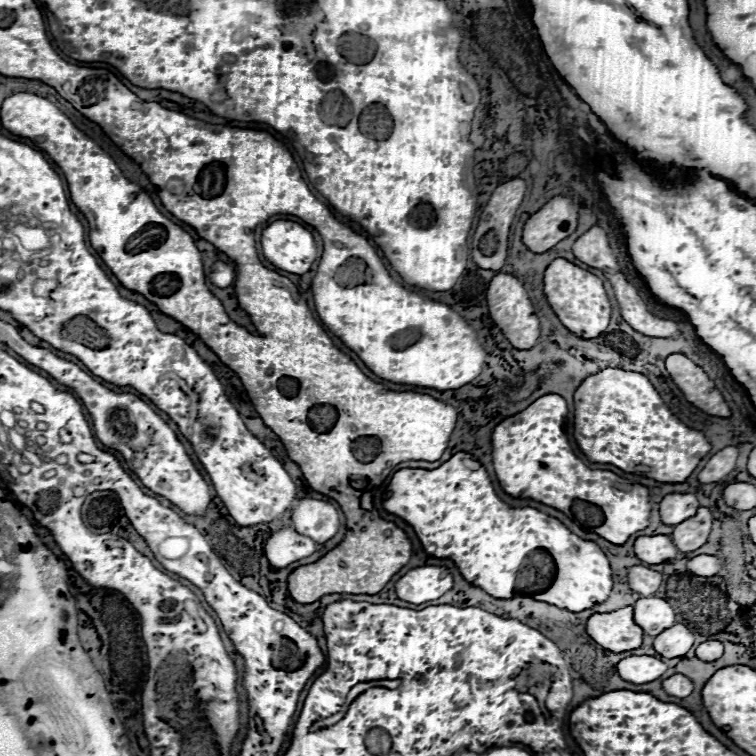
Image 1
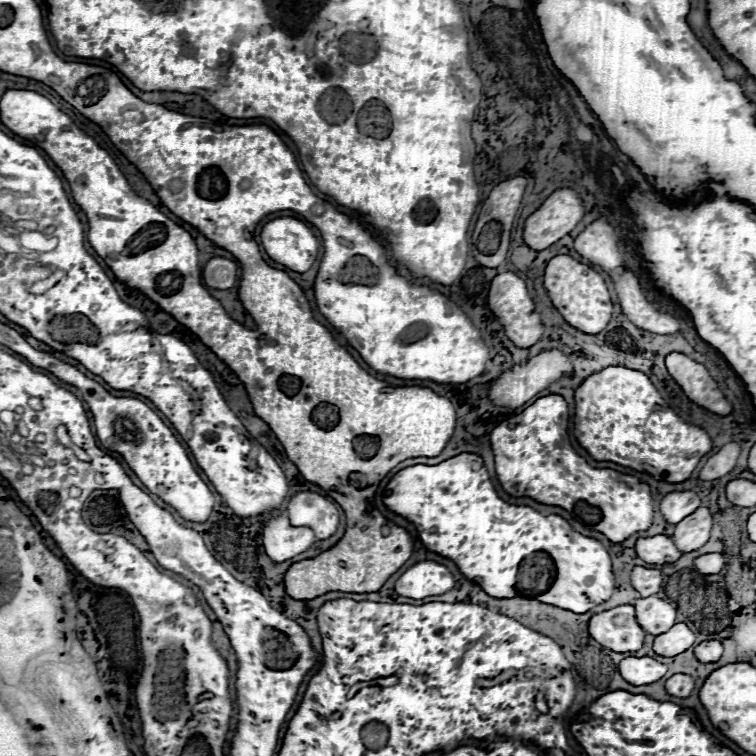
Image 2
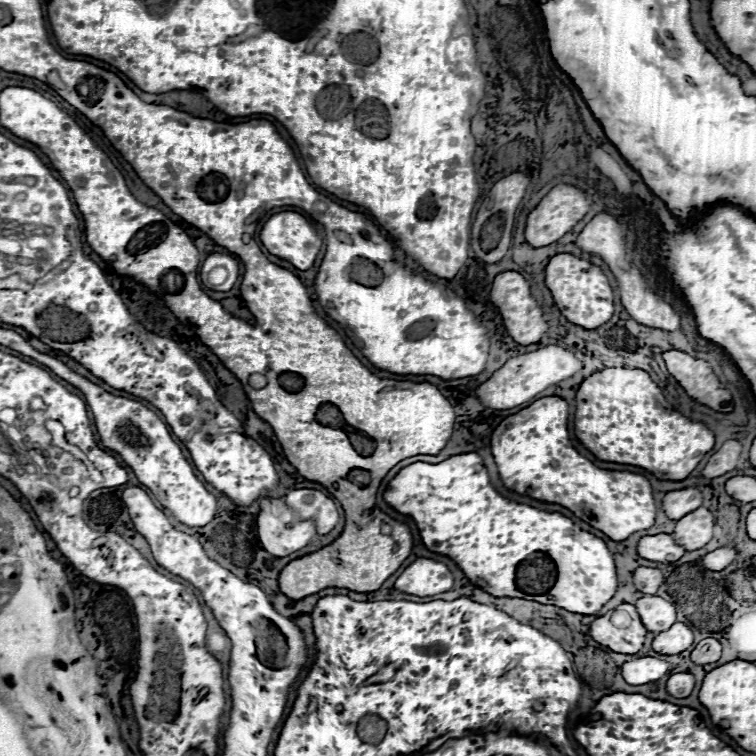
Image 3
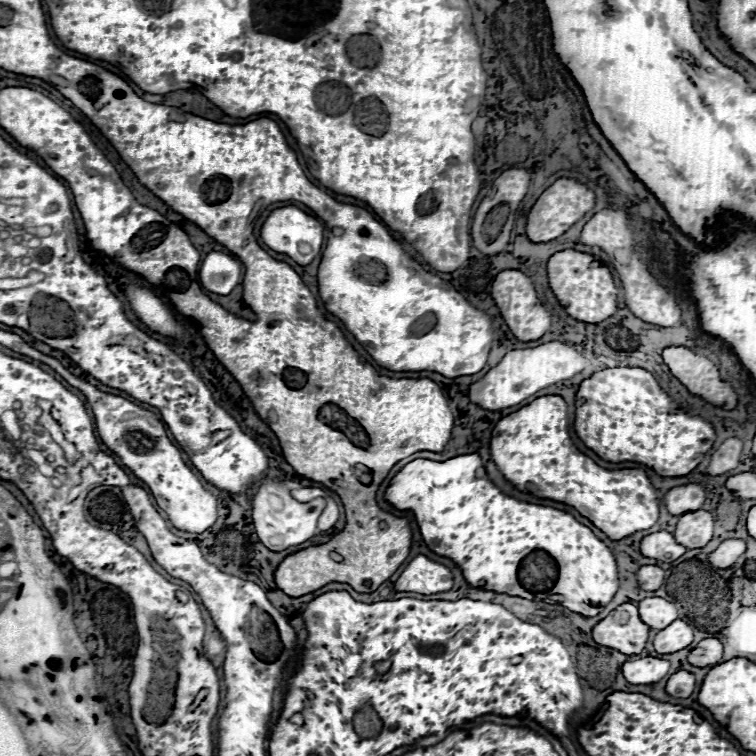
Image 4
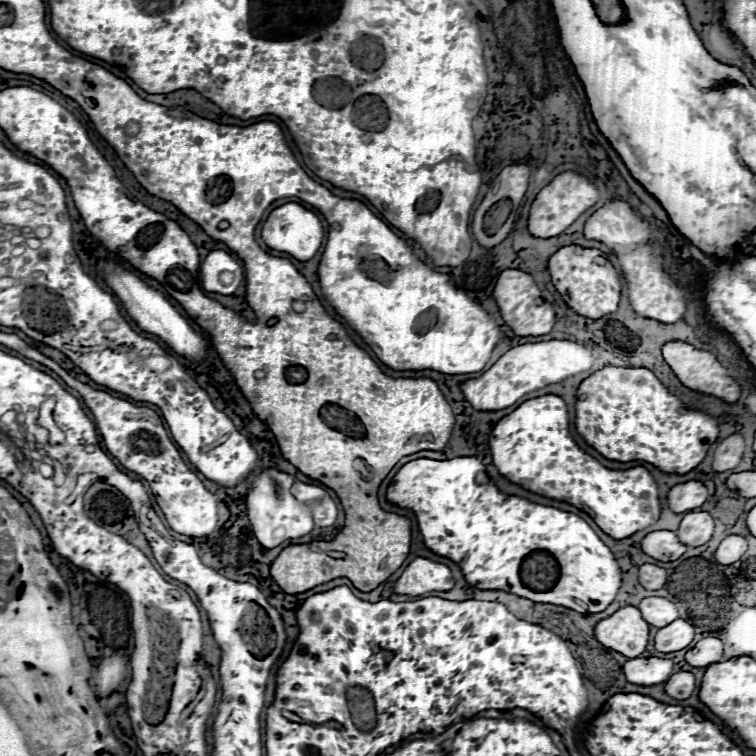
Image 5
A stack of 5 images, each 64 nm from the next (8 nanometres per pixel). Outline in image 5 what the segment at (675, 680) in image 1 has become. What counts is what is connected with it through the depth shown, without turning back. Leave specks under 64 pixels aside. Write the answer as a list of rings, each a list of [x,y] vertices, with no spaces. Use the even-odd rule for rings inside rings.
[[[680,670],[680,672],[672,674],[672,676],[668,678],[668,682],[666,682],[666,692],[668,692],[672,698],[676,698],[676,700],[686,700],[686,698],[690,698],[692,690],[694,690],[694,674],[692,674],[692,672]]]

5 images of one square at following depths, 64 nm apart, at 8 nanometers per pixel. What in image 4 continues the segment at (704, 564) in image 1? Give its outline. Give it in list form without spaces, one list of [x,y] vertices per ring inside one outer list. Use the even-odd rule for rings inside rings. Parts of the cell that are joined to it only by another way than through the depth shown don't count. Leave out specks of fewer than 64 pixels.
[[[724,540],[714,552],[708,554],[708,562],[714,568],[730,568],[738,556],[742,556],[746,550],[744,540]]]

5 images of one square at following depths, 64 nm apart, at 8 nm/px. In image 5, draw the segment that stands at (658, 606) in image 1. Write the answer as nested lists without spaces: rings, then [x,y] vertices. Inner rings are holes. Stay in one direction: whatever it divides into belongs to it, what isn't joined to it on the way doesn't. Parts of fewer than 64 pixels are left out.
[[[644,598],[638,608],[642,612],[642,618],[656,628],[664,628],[664,624],[670,624],[672,620],[678,618],[674,602],[666,598]]]

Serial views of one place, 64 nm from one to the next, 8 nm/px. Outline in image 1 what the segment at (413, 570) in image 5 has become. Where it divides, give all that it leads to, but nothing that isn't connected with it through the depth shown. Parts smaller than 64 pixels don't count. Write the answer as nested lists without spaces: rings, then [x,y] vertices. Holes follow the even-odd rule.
[[[420,566],[396,582],[396,594],[410,604],[436,600],[452,588],[452,574],[440,566]]]

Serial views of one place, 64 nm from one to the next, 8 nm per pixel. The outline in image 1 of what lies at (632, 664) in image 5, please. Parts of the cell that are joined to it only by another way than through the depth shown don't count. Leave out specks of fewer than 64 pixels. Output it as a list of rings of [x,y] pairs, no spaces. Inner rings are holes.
[[[628,656],[616,664],[616,670],[626,682],[646,684],[658,680],[668,670],[668,666],[654,656]]]

